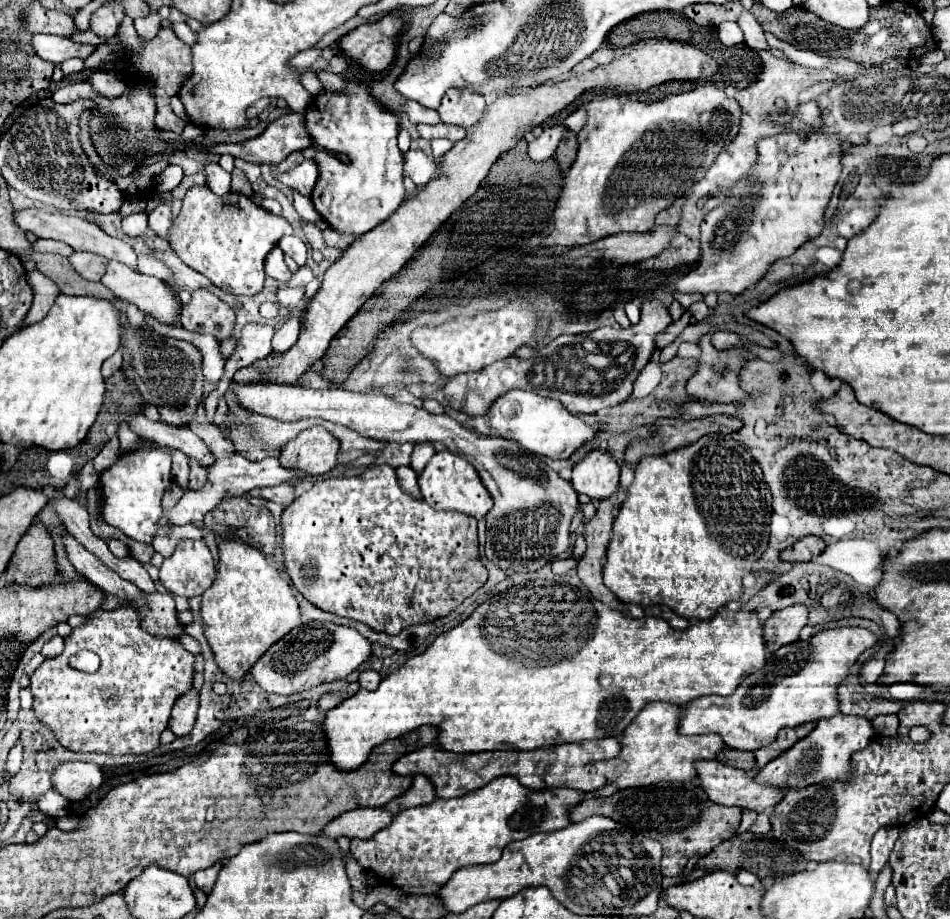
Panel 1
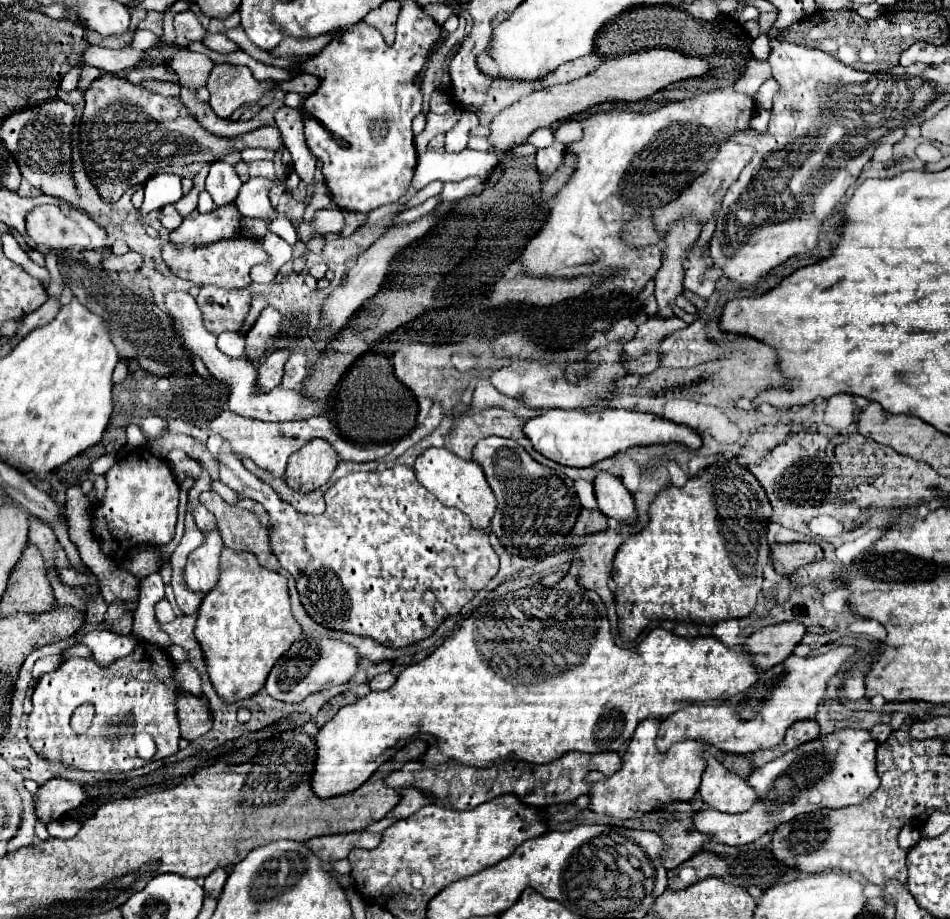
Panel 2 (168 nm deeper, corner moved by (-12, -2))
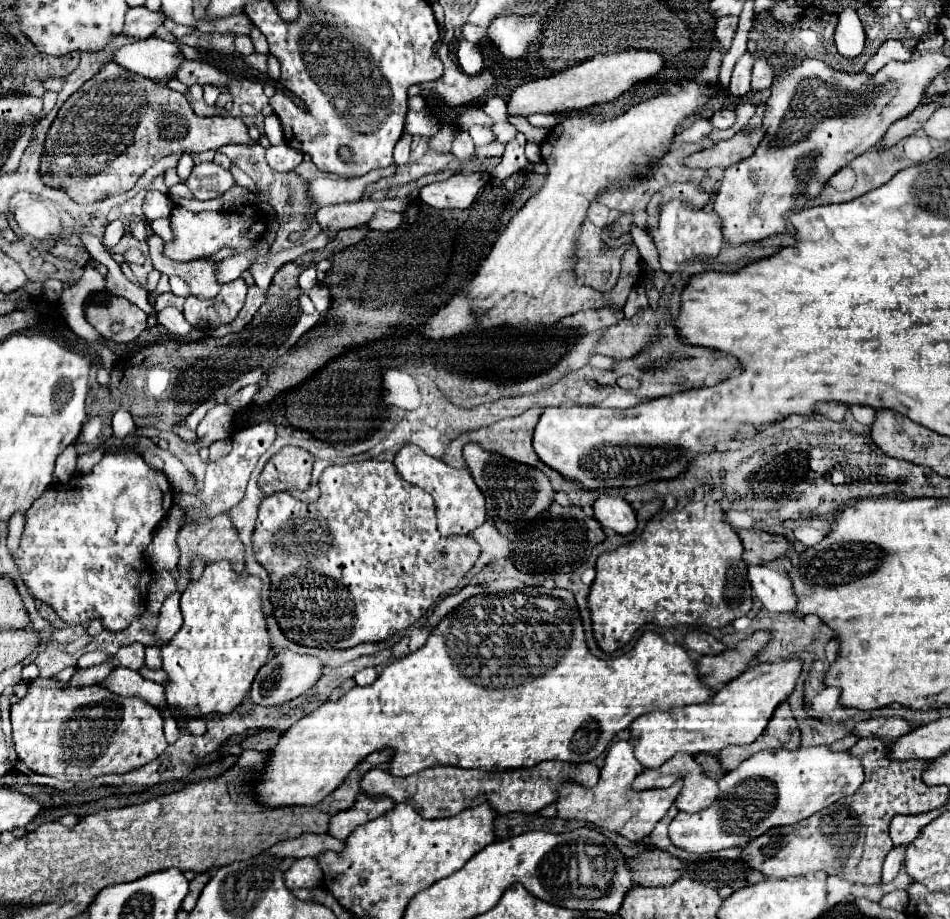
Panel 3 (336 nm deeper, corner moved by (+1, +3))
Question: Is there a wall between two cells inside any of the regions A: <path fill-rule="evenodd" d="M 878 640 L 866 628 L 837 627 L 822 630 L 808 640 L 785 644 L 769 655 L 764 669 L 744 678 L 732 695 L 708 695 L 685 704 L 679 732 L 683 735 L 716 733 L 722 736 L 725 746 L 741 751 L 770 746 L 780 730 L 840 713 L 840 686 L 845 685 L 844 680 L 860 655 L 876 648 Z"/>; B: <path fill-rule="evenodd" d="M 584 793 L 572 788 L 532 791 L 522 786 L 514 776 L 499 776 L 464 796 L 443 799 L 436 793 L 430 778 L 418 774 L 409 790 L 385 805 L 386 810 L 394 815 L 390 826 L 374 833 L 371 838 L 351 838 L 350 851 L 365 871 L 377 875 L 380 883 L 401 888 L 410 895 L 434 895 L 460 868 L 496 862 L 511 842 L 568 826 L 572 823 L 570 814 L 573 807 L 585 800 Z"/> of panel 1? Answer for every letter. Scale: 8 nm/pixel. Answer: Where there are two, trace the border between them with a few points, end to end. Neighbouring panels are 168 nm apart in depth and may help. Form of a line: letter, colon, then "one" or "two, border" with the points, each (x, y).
A: one
B: two, border (438, 796), (436, 799), (425, 804), (406, 807), (394, 815)

